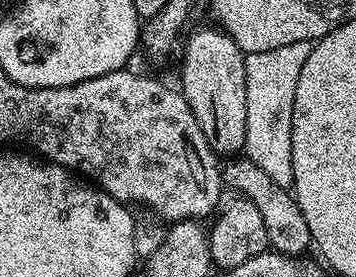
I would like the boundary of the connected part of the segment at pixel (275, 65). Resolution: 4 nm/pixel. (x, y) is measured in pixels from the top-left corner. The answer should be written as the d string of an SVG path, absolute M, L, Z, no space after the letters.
M312 42L289 43L270 51L245 55L246 133L244 154L265 175L283 188L290 188L294 181L292 169L292 115L296 98L297 80L309 59Z

